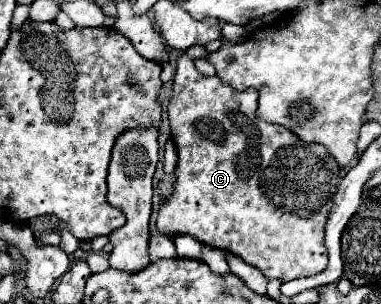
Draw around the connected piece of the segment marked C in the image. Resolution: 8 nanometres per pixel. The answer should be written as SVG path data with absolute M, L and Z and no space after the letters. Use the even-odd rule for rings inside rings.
M182 54L178 58L178 66L176 66L176 74L174 74L174 94L170 98L170 104L168 104L168 120L170 120L170 128L172 128L172 138L174 138L174 144L176 144L176 152L178 152L178 166L176 166L176 182L174 182L174 192L172 196L168 198L166 204L162 204L160 212L158 212L158 230L166 236L172 236L172 234L188 234L188 236L194 236L196 240L200 240L202 244L208 244L208 246L214 246L214 248L220 248L220 250L226 250L226 252L232 252L236 256L240 256L242 260L246 260L248 264L256 266L268 280L282 280L282 282L288 282L288 280L294 280L294 278L302 278L302 276L312 276L312 274L318 274L326 268L328 264L328 254L326 254L326 248L324 248L324 224L330 216L330 208L332 208L332 198L338 190L338 184L340 184L340 166L336 164L336 160L326 152L324 146L320 144L306 144L302 142L298 136L294 136L290 130L282 128L282 126L276 126L276 124L268 124L268 122L262 122L258 116L256 116L256 108L258 108L258 90L250 88L250 90L244 90L244 92L236 92L234 88L230 88L228 84L224 84L222 80L218 80L216 76L212 78L206 78L202 74L196 72L194 68L194 62ZM300 166L306 166L304 170L306 172L300 172L296 174L296 178L302 178L298 184L292 182L288 178L288 168L290 172L294 172L294 168Z

